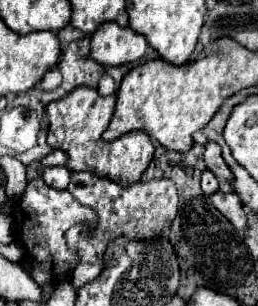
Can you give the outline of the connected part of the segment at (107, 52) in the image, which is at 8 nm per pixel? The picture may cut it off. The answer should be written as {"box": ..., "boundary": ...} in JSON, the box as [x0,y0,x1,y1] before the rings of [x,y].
{"box":[90,22,148,66],"boundary":[[[110,22],[102,24],[102,28],[92,34],[90,48],[94,60],[102,66],[122,66],[140,60],[148,50],[148,42],[132,28],[122,28]]]}

